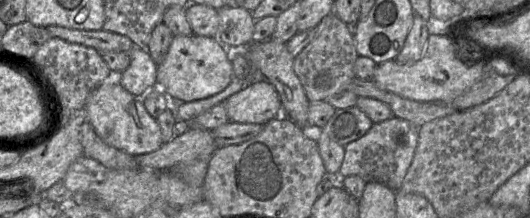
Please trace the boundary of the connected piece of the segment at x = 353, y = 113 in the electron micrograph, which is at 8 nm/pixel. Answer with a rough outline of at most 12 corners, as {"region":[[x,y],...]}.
{"region":[[353,106],[336,109],[320,131],[346,146],[373,124]]}

